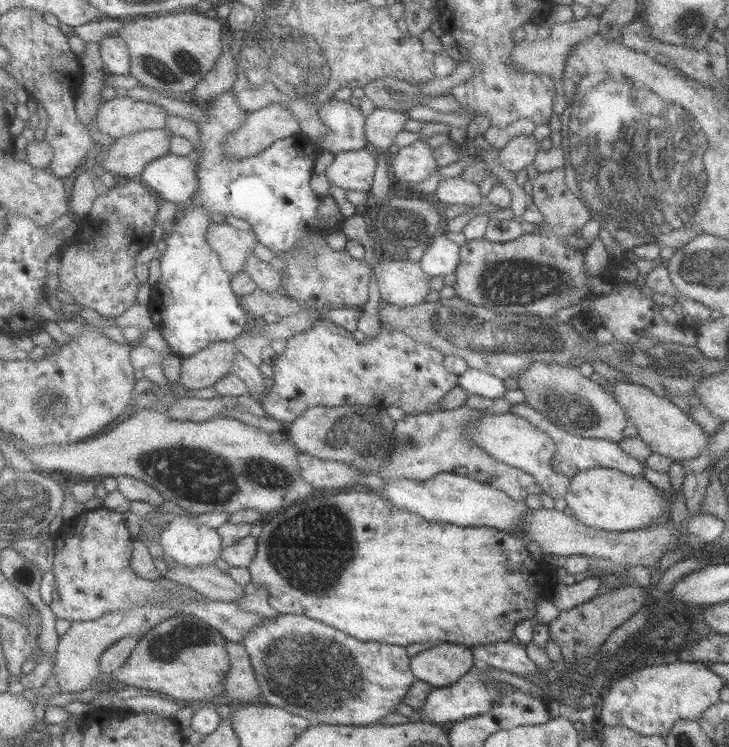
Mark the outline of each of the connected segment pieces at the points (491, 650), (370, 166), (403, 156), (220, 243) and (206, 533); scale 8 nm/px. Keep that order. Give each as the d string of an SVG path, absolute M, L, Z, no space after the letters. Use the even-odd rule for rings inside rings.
M501 642L479 645L471 648L476 658L484 661L492 667L506 670L516 675L529 676L537 672L537 664L527 656L527 650L520 642Z
M351 150L335 156L325 170L326 178L333 186L344 190L361 190L370 194L374 183L377 158L367 150Z
M417 140L399 149L392 159L391 171L396 180L418 183L435 174L437 165L434 151L424 141Z
M213 222L208 228L207 238L226 271L233 276L245 270L246 262L253 256L255 244L259 242L254 230L239 230L227 222Z
M195 514L175 517L160 536L169 561L185 566L214 564L225 547L218 529L199 524Z

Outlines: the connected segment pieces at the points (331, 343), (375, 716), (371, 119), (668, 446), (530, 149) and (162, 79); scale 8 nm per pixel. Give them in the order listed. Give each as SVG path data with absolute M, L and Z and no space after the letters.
M317 319L311 328L286 339L286 350L272 365L272 385L267 394L259 397L266 417L281 421L286 427L298 420L313 406L341 407L346 405L375 405L399 407L406 415L439 411L443 398L459 386L461 378L446 366L446 356L433 347L417 342L402 330L382 324L377 338L357 342L353 332L345 330L329 319Z
M281 614L254 626L245 638L262 697L291 714L333 725L367 726L395 714L417 680L405 646L361 642L325 622L300 614Z
M379 108L367 117L366 135L368 141L387 151L395 142L395 136L405 130L407 113Z
M618 380L610 383L611 386L605 387L605 390L608 390L615 399L615 403L622 408L627 425L635 427L637 437L639 436L647 444L650 452L671 457L673 460L689 459L705 454L706 444L711 435L705 433L669 399L656 396L647 388L637 384L626 384Z
M533 135L514 138L499 154L499 164L510 172L519 172L534 164L541 150L539 140Z
M193 10L180 14L155 14L128 19L117 35L125 39L130 50L132 65L130 74L136 77L145 87L170 90L189 97L198 84L213 70L221 58L224 46L223 24L216 20L215 14L201 14Z

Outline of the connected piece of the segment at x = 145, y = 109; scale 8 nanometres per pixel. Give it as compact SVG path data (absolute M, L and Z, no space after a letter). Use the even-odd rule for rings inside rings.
M115 96L100 106L96 121L104 138L118 140L136 132L166 128L168 116L162 106L153 102Z

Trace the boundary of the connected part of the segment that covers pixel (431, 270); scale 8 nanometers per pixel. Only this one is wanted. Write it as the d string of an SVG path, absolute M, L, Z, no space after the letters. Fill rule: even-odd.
M439 233L420 254L421 268L431 277L453 274L458 269L462 257L461 247L447 239L445 234Z

